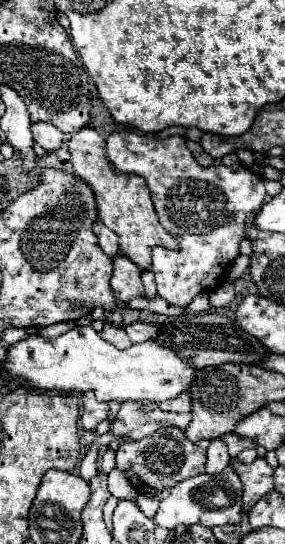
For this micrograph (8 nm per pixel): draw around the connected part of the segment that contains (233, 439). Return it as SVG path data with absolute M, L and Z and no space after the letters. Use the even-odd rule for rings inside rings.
M226 434L226 436L222 436L222 440L226 442L230 456L238 456L242 450L254 446L254 442L250 438L242 438L238 434Z

